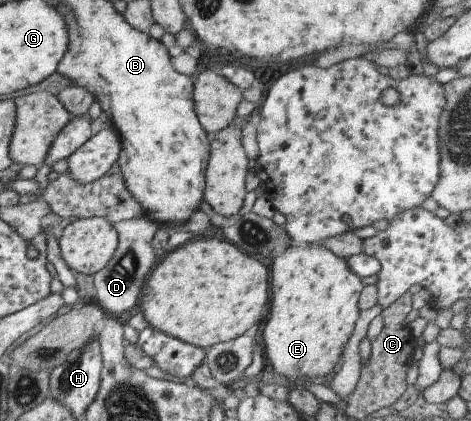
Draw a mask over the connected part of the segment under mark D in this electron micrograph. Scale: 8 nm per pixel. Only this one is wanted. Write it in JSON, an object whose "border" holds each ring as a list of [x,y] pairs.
{"border":[[[149,218],[120,220],[112,225],[118,233],[118,247],[108,262],[108,265],[94,274],[94,287],[96,287],[96,303],[108,315],[124,315],[134,305],[139,303],[142,287],[146,283],[150,271],[154,269],[156,255],[152,240],[161,226]]]}

